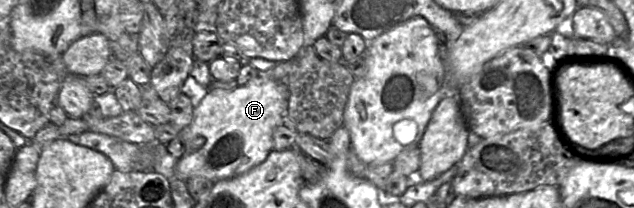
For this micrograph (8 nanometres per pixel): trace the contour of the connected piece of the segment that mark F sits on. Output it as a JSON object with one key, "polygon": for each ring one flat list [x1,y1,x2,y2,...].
{"polygon":[[263,72,232,90,209,89,195,108,192,122,177,137,183,145,183,154,176,162,175,177,186,181,192,176,202,176,216,182,238,176,261,164,273,149,272,136,276,125,283,116,288,115,288,99,286,84,265,76]]}

